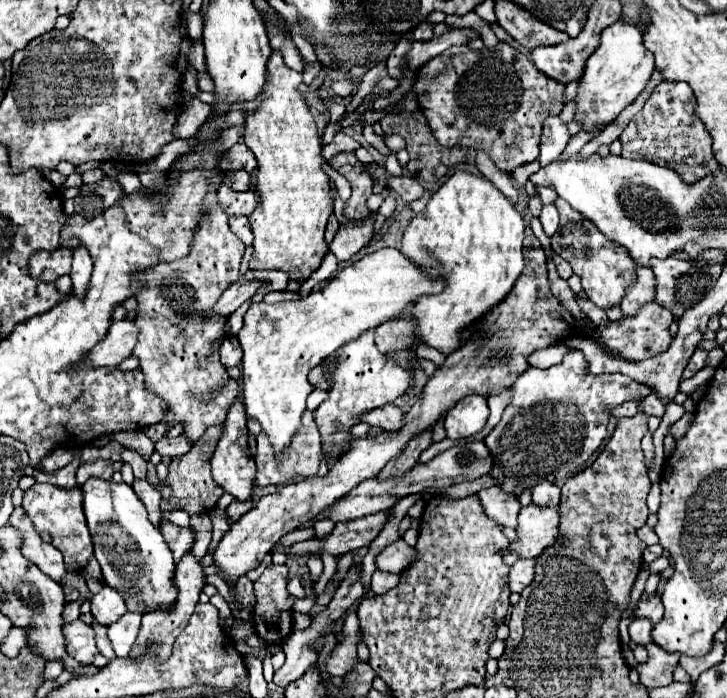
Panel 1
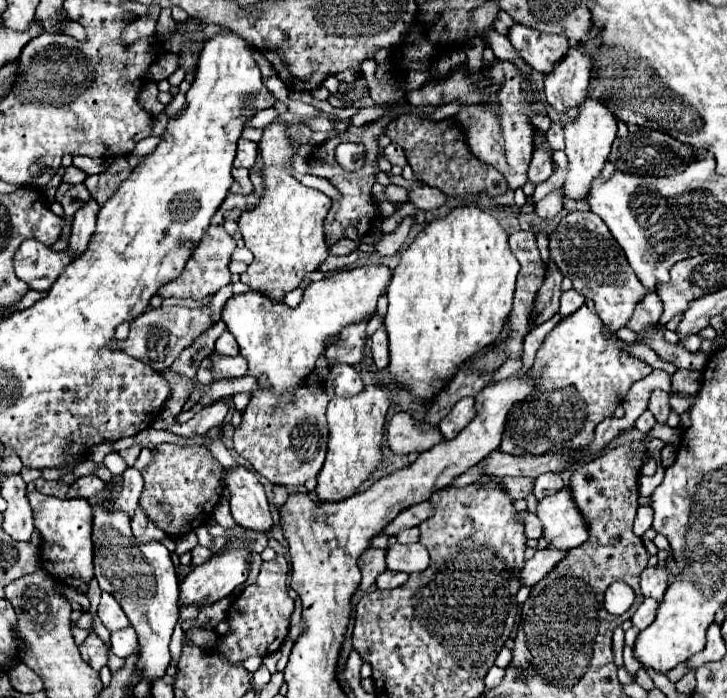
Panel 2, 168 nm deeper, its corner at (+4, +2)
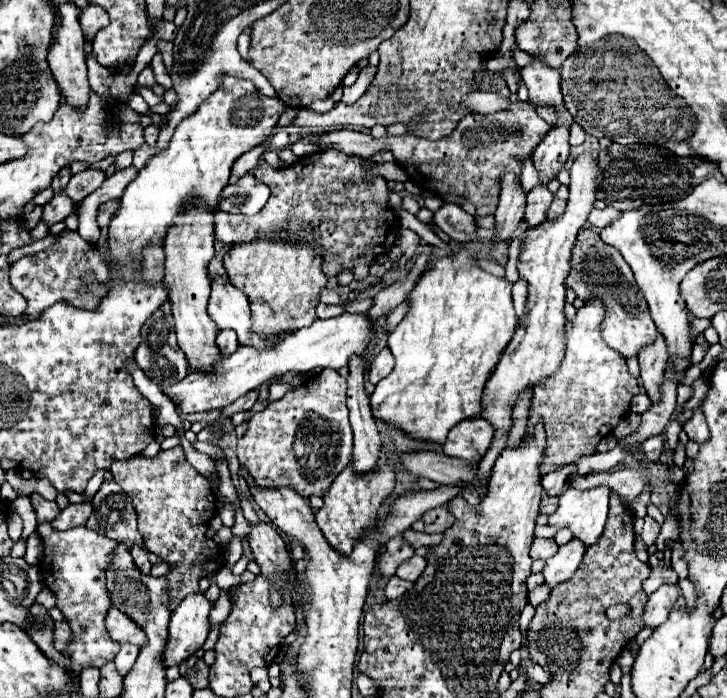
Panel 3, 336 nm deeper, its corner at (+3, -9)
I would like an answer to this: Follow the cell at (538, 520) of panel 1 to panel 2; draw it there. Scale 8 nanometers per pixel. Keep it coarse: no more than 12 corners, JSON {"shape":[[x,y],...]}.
{"shape":[[570,487],[538,503],[550,549],[588,539]]}

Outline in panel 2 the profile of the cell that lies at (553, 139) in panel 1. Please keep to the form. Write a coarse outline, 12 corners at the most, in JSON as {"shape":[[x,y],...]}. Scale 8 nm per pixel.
{"shape":[[534,149],[528,181],[540,185],[552,175],[546,149]]}

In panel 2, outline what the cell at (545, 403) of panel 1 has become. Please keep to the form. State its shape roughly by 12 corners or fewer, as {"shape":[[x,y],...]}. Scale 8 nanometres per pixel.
{"shape":[[594,303],[548,333],[500,451],[592,443],[652,367]]}

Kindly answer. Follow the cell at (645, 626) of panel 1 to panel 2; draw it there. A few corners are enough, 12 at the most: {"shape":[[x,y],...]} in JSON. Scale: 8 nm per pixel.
{"shape":[[646,597],[632,617],[640,631],[654,621],[658,601]]}

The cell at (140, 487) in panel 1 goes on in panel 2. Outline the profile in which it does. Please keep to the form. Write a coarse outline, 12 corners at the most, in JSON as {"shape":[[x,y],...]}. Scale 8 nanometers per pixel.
{"shape":[[136,509],[132,533],[140,543],[160,541],[162,529],[152,525],[144,511]]}

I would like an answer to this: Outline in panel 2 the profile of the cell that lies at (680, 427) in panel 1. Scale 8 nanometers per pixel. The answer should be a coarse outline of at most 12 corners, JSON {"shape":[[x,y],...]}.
{"shape":[[659,463],[653,476],[641,475],[639,494],[649,497],[664,478],[665,468]]}

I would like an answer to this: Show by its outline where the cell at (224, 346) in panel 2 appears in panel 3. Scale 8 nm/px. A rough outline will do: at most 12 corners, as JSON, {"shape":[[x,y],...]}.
{"shape":[[233,330],[217,334],[221,356],[231,356],[239,348]]}

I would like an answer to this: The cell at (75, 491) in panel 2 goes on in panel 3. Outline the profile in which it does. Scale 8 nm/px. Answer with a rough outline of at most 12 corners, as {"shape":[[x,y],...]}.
{"shape":[[91,502],[69,504],[51,522],[67,530],[87,522],[93,512]]}

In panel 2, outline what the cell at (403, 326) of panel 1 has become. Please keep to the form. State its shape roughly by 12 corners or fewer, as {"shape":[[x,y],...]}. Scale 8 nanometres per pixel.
{"shape":[[378,329],[370,339],[372,359],[378,369],[390,361],[388,337]]}

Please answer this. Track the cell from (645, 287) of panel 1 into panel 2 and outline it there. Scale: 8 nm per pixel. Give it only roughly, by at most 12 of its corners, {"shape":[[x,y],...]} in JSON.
{"shape":[[646,293],[636,305],[628,329],[642,335],[658,325],[662,301],[656,293]]}

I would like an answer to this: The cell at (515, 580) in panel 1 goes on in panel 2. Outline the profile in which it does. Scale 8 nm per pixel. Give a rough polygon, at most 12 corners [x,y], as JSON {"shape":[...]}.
{"shape":[[538,549],[522,569],[522,585],[536,585],[562,559],[564,551]]}

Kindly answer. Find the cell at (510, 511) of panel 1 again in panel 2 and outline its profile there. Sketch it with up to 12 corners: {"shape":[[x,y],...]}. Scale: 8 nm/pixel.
{"shape":[[528,511],[520,517],[526,523],[526,537],[540,539],[542,523]]}

